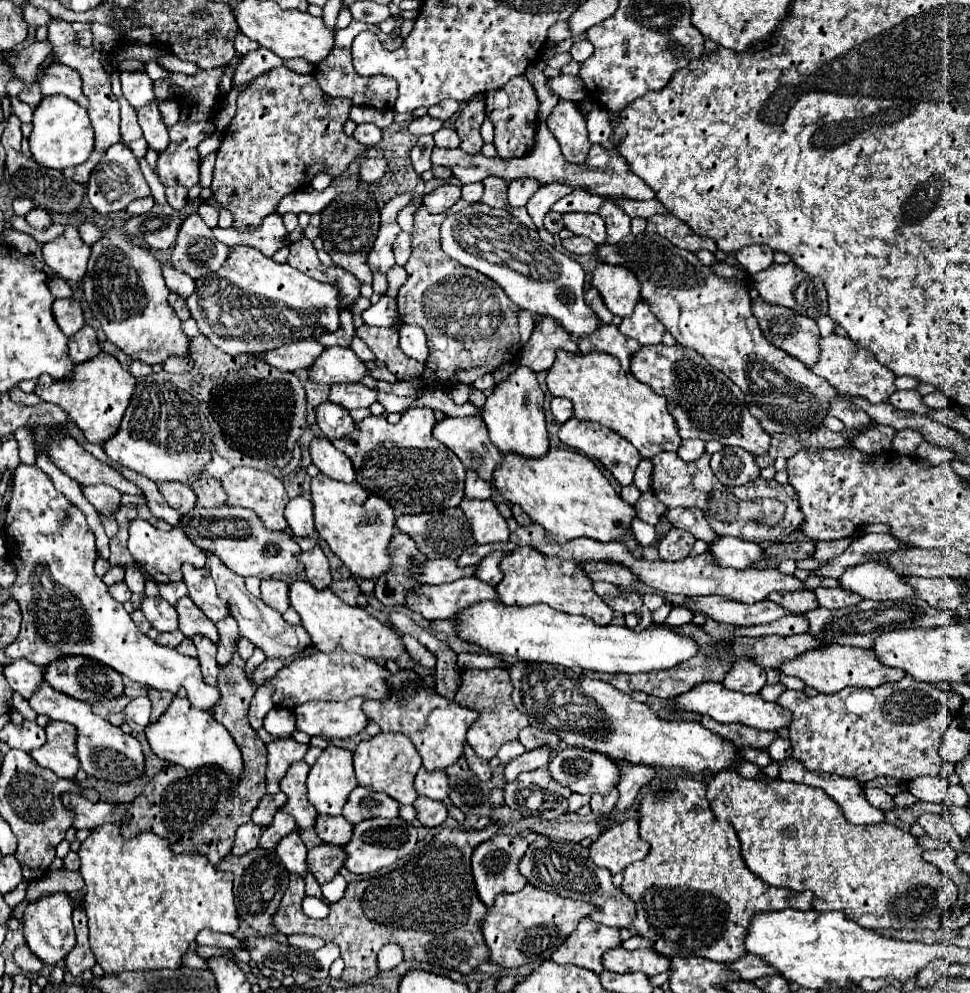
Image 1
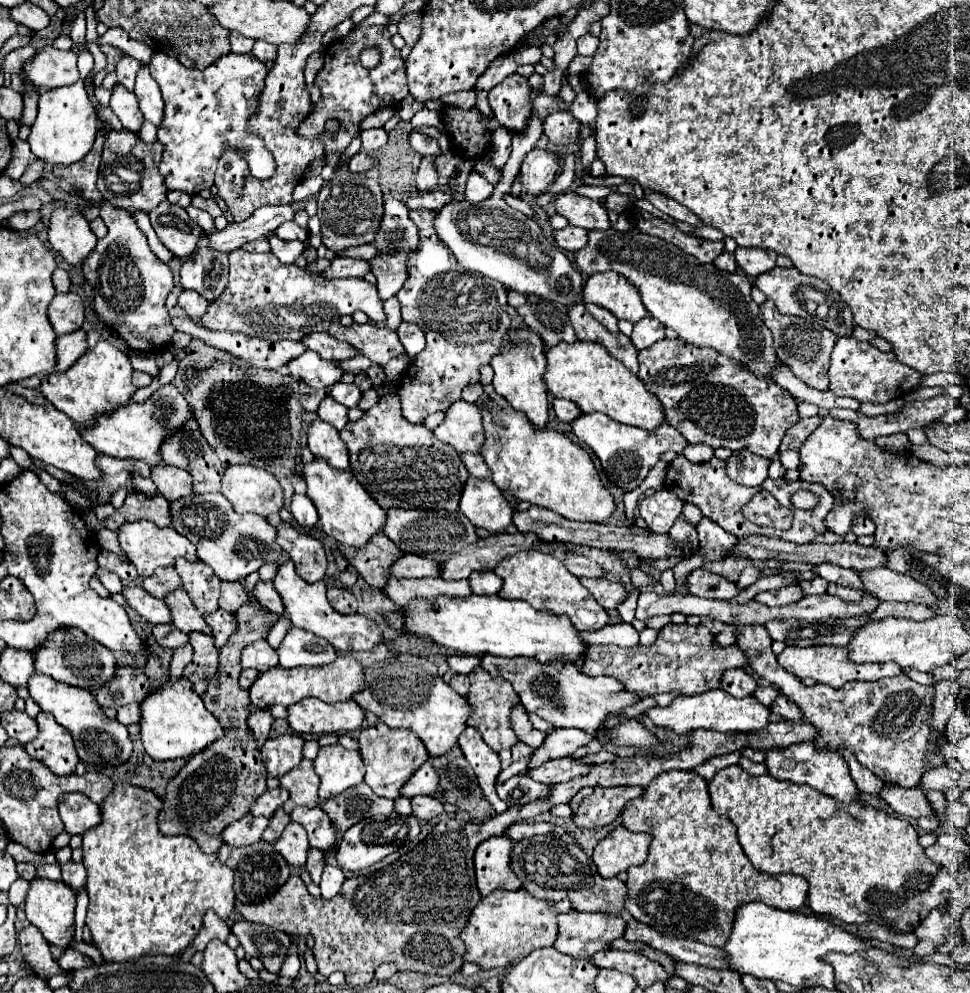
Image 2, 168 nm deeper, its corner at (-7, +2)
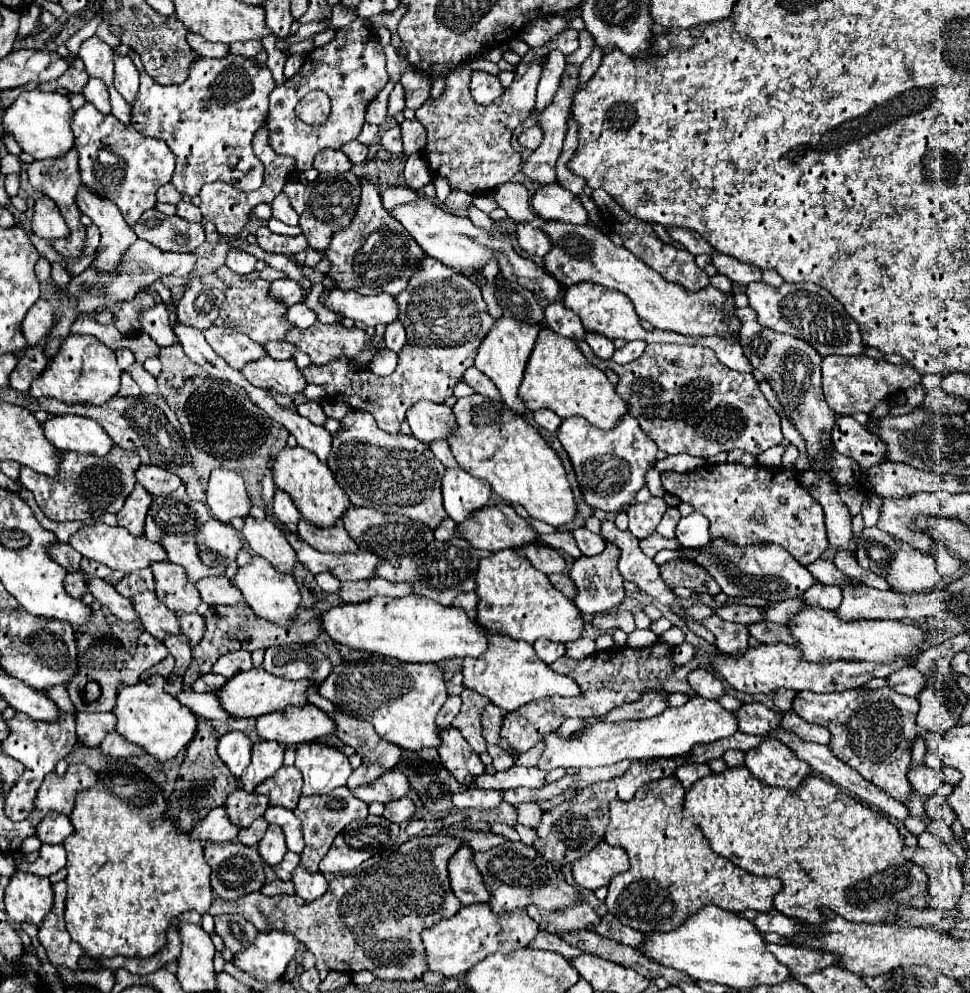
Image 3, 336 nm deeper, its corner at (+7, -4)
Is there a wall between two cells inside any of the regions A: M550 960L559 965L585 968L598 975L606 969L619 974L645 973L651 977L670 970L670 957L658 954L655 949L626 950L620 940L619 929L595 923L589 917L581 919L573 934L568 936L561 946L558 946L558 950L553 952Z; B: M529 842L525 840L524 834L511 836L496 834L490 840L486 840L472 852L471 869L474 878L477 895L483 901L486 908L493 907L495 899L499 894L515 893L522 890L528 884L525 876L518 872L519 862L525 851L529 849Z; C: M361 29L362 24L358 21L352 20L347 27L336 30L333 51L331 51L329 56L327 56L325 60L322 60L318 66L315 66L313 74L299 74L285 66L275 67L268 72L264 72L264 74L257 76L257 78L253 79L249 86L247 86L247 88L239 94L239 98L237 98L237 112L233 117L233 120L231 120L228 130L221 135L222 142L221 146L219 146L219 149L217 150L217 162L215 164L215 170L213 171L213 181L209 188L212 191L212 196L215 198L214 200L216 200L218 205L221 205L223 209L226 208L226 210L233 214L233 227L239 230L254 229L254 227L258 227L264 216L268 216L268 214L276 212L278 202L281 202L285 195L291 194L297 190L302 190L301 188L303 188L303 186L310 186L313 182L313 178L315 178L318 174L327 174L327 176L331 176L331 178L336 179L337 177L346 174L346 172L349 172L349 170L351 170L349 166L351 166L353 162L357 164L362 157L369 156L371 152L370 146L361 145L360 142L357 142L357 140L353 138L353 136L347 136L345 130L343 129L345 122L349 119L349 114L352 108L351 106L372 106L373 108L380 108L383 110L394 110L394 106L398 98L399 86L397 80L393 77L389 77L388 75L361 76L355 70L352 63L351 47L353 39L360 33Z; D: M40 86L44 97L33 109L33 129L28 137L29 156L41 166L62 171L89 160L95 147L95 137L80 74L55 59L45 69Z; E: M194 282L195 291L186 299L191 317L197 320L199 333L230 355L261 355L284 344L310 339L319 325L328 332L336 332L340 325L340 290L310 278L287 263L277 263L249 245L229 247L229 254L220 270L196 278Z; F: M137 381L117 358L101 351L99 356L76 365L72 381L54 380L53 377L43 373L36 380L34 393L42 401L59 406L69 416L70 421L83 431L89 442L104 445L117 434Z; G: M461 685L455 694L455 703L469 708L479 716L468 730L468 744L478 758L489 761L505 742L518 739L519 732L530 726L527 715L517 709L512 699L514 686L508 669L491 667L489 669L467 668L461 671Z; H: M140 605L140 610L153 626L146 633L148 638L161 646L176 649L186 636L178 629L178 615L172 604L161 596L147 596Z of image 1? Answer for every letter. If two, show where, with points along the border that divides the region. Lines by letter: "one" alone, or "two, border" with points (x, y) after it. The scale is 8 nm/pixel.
A: two, border (621, 945), (612, 947), (601, 958), (601, 964), (605, 968)
B: one
C: two, border (313, 74), (317, 85), (326, 94), (329, 96), (346, 97), (353, 105)
D: two, border (44, 97), (61, 94), (76, 101), (85, 108)
E: one
F: one
G: one
H: two, border (152, 628), (155, 627), (161, 631), (178, 629)

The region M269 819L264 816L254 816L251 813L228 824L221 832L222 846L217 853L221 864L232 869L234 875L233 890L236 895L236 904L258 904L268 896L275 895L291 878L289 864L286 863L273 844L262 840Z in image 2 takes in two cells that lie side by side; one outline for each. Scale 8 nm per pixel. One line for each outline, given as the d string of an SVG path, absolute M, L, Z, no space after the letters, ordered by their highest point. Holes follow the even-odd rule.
M248 813L228 824L228 827L221 832L221 840L233 847L247 847L262 838L268 823L269 819L264 816L254 816Z
M260 839L247 847L233 847L223 843L217 853L221 864L232 869L234 875L233 890L236 895L236 904L258 904L268 896L275 895L291 878L289 864L286 863L273 844Z

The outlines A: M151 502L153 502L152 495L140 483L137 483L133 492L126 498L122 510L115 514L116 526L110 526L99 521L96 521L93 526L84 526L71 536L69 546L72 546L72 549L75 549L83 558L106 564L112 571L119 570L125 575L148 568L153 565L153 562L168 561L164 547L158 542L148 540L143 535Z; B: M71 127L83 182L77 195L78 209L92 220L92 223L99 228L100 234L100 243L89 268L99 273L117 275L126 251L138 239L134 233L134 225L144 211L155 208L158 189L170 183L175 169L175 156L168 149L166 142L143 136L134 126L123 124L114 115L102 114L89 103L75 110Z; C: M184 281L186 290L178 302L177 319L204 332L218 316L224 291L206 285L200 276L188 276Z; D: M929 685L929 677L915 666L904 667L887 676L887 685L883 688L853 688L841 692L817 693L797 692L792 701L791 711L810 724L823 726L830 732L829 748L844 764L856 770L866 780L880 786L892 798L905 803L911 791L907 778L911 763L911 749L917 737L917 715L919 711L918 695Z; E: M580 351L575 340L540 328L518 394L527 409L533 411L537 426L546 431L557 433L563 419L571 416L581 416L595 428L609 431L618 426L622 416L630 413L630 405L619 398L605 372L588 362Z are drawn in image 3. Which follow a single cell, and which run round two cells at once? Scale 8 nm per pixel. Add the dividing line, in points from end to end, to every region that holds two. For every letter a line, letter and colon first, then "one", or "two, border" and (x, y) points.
A: two, border (116, 525), (125, 527), (135, 536), (143, 535)
B: two, border (83, 184), (92, 193), (111, 201), (119, 210), (123, 219), (132, 227)
C: one
D: two, border (886, 685), (889, 685), (899, 693), (910, 695), (916, 699)
E: two, border (533, 411), (539, 408), (547, 408), (554, 411), (562, 419)

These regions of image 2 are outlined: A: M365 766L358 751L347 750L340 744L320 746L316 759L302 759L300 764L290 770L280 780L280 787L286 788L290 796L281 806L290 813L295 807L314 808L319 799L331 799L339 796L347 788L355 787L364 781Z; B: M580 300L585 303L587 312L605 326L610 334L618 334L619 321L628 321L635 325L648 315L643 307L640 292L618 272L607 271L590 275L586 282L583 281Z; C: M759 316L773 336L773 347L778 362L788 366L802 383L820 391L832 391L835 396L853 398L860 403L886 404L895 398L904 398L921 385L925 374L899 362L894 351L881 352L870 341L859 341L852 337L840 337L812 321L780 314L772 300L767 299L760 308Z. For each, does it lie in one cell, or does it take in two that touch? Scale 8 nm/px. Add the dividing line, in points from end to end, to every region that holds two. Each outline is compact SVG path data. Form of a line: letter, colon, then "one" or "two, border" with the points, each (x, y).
A: two, border (313, 761), (313, 770), (320, 781), (317, 789), (319, 798)
B: two, border (585, 304), (596, 303), (610, 311), (619, 320)
C: two, border (838, 338), (831, 349), (827, 371), (830, 390)

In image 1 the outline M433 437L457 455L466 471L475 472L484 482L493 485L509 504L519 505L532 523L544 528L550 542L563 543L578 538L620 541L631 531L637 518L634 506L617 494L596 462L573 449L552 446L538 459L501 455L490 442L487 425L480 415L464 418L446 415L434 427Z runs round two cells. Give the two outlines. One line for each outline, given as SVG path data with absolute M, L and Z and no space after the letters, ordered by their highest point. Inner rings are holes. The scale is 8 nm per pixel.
M446 415L441 421L437 422L433 429L433 437L445 444L451 452L463 463L466 471L473 471L481 477L484 482L494 485L494 472L502 462L501 452L490 442L488 428L480 415L470 417L452 417Z
M561 445L550 447L549 452L538 459L525 459L515 454L502 455L502 462L493 476L493 487L509 504L519 505L532 523L543 527L550 542L563 543L578 538L591 538L599 542L620 541L631 531L632 523L637 518L634 506L617 494L595 461Z

